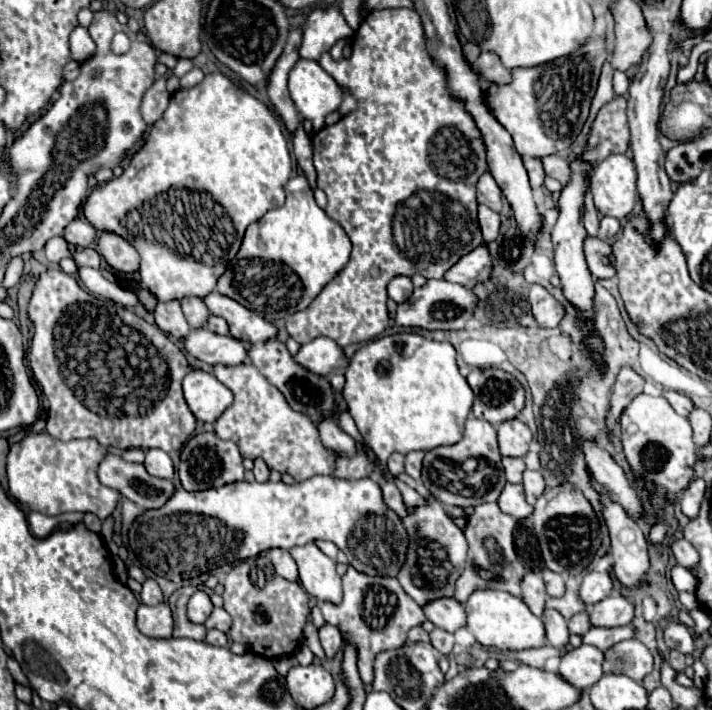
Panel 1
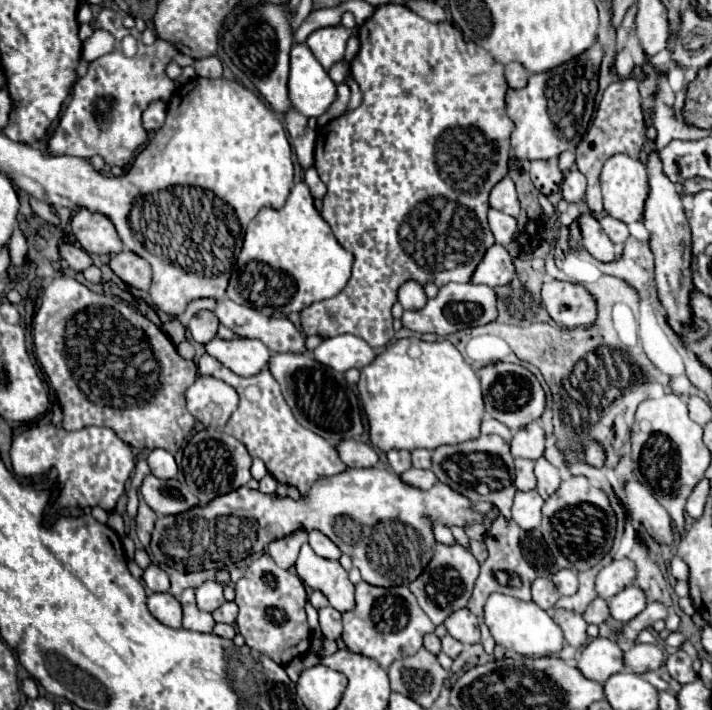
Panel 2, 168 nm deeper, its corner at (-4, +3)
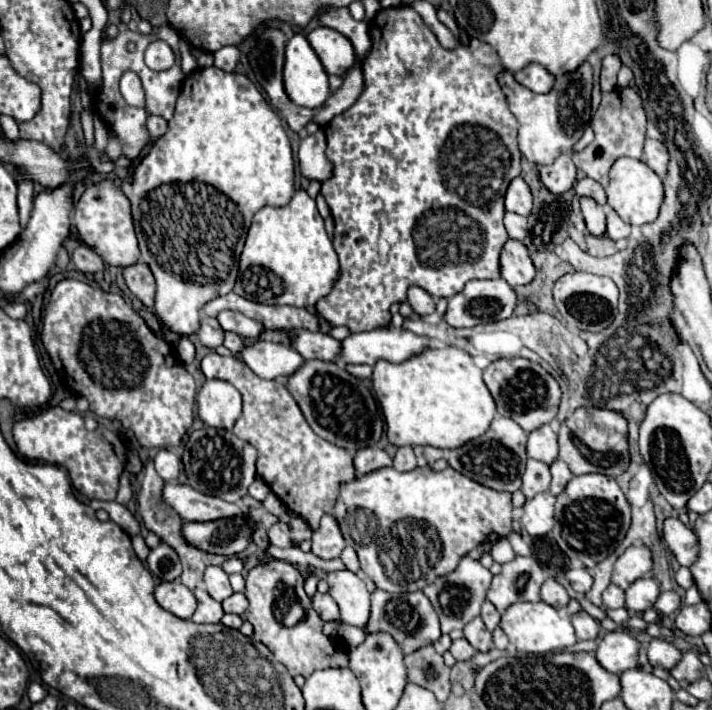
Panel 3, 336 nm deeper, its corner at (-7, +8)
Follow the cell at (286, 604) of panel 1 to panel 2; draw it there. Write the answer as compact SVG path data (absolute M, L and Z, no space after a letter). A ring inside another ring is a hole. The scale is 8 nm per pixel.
M264 554L254 560L244 578L236 582L236 600L240 614L236 618L240 634L246 638L246 644L260 654L270 656L278 664L288 664L292 658L302 656L310 650L310 626L306 620L304 604L306 590L302 580L292 570L282 570L276 562ZM276 618L284 618L280 624Z

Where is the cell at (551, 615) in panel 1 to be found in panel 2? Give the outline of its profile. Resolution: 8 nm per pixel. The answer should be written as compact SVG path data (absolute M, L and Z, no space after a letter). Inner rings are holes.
M554 610L552 614L554 622L562 628L564 632L564 638L570 646L576 646L576 648L582 648L586 646L588 642L588 634L586 634L586 622L582 618L582 614L576 614L576 612L570 612L570 610Z

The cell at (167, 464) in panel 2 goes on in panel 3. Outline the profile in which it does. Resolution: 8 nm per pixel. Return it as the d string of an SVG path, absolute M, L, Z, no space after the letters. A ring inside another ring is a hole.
M161 449L157 455L155 455L155 469L157 473L165 479L165 481L177 481L179 477L179 471L181 471L181 459L175 457L171 451L167 449Z

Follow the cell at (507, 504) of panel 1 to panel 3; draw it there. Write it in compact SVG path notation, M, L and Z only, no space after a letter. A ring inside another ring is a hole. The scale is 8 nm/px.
M539 493L533 499L527 499L523 505L521 527L527 529L531 537L547 535L553 527L553 503L555 497L551 493Z

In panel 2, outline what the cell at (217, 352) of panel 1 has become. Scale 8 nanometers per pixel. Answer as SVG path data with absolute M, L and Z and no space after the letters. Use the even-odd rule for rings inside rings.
M214 338L206 344L206 352L240 376L254 376L268 368L272 352L258 340Z

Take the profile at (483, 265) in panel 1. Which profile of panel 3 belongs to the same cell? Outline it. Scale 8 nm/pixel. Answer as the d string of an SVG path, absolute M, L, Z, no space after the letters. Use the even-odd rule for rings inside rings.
M509 239L503 249L501 249L501 257L499 257L499 265L501 265L501 277L511 285L525 285L535 277L535 267L531 263L529 251L525 249L525 245L521 241Z

